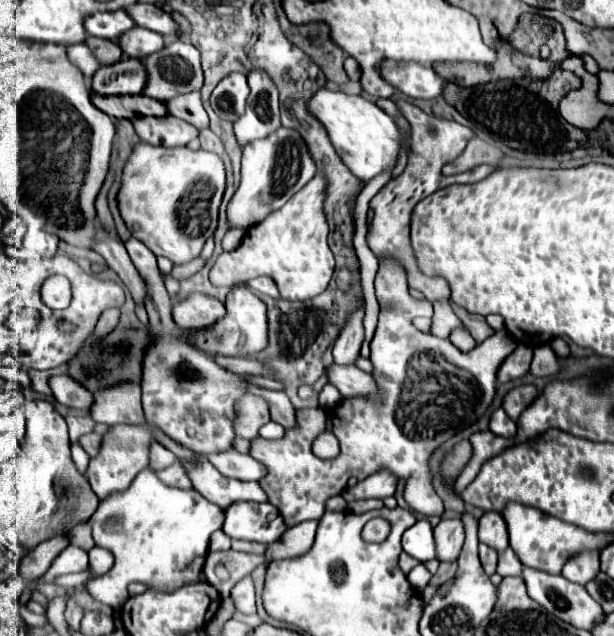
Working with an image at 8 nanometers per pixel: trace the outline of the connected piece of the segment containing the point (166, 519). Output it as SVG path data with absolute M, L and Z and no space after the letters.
M145 468L143 472L137 474L133 484L125 492L111 494L107 500L103 500L91 518L93 540L97 546L113 552L115 566L105 576L91 580L87 584L87 592L95 600L111 608L121 608L121 604L125 604L125 600L129 598L127 586L131 582L141 582L147 588L157 592L175 592L187 584L201 582L201 572L203 572L203 564L209 548L209 536L221 528L223 518L225 518L223 510L217 504L209 502L205 496L201 496L192 484L189 490L169 488L157 478L153 470Z

